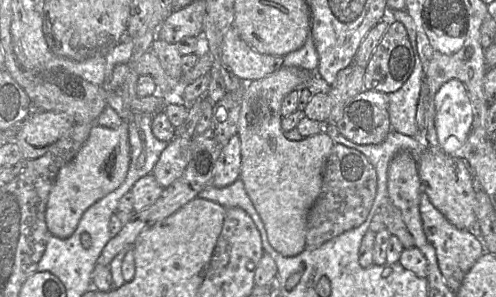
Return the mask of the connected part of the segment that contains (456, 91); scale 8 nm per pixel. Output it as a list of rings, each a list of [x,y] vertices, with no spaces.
[[[451,79],[434,97],[435,128],[445,154],[458,149],[466,140],[473,121],[472,106],[462,82]]]

